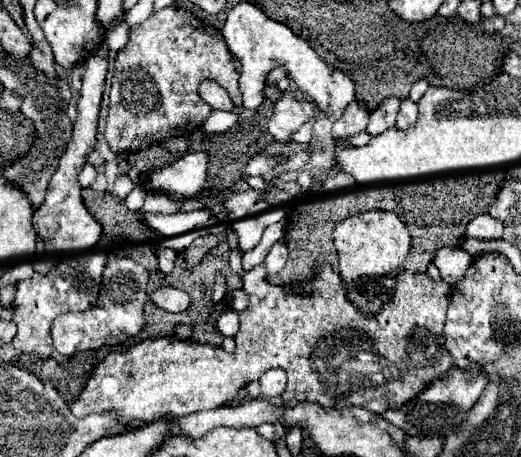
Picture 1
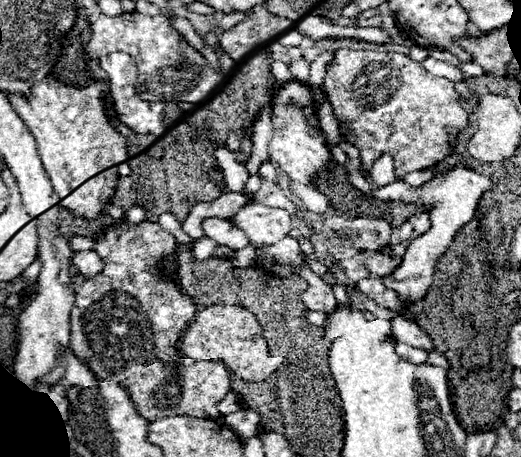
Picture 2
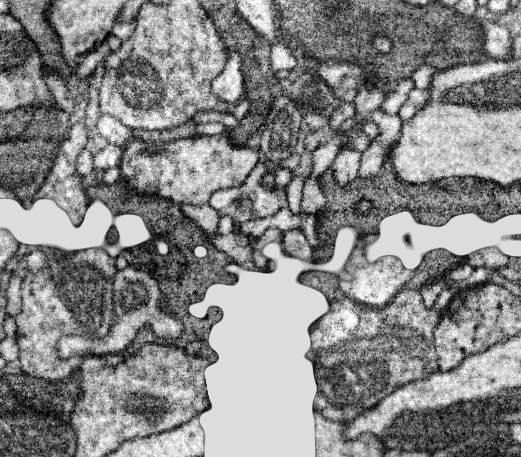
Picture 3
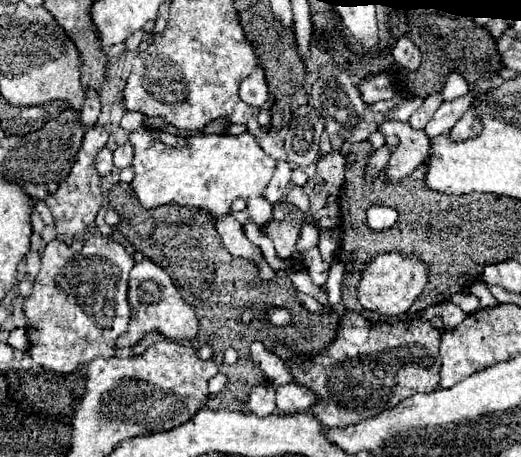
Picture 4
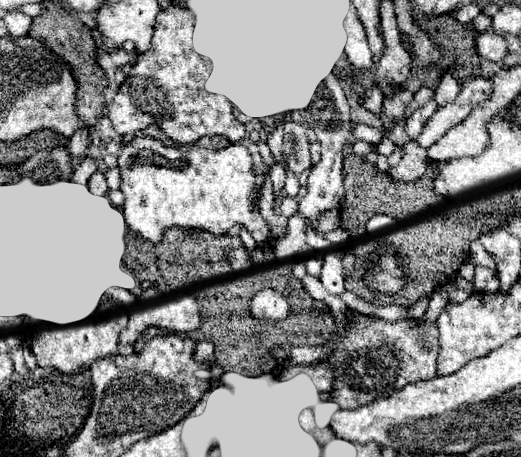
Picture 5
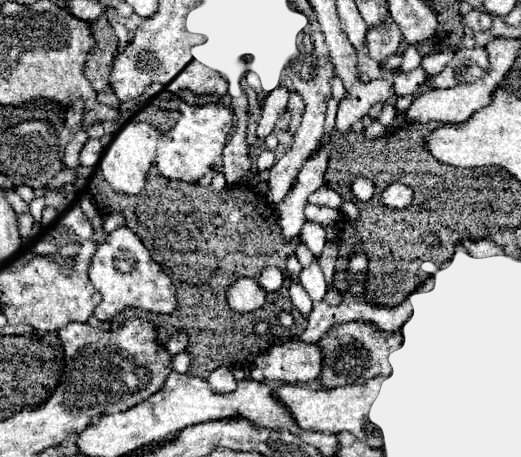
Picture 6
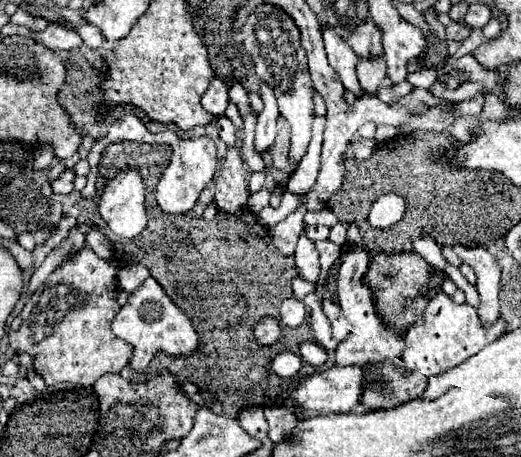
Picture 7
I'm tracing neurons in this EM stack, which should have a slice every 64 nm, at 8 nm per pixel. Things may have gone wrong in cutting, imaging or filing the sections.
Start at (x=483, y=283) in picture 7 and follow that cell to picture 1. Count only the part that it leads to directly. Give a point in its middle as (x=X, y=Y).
(x=484, y=228)

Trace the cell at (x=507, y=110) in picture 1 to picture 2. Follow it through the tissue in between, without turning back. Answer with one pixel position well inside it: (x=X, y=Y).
(x=404, y=450)

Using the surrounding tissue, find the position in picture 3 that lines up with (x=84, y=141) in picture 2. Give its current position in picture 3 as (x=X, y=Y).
(x=144, y=387)

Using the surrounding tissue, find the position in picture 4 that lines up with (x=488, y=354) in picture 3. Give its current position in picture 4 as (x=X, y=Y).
(x=497, y=372)

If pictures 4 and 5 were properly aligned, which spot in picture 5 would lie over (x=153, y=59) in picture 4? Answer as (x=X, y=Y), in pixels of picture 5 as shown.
(x=139, y=78)

